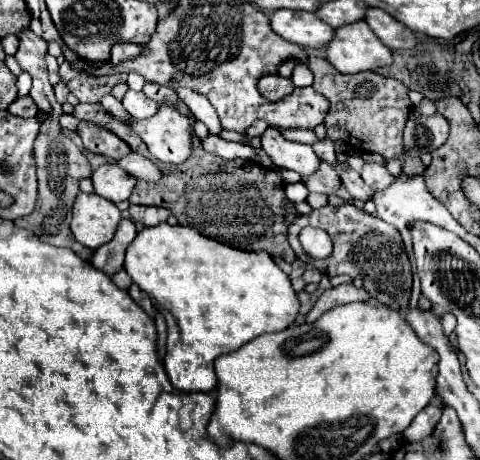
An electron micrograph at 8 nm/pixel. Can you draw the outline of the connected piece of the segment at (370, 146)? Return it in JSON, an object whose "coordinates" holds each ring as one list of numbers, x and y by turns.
{"coordinates":[[316,55,308,57,308,67,314,73,314,89,330,101,330,111,326,115,328,137,342,141,344,145,362,151,378,153,384,159,404,157,402,155,402,131,408,115,412,113,412,103,408,99,408,87,396,79,382,77,378,73,354,73,344,75,332,69,332,65]]}

